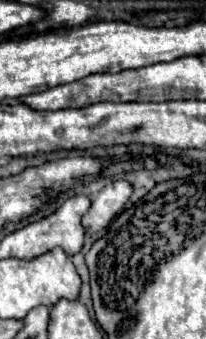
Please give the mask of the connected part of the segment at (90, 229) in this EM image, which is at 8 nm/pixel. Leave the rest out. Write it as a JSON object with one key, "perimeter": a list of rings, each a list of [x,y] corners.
{"perimeter":[[[126,180],[108,182],[98,196],[92,200],[90,210],[82,218],[82,226],[88,234],[96,234],[104,230],[126,206],[132,195],[132,186]]]}

